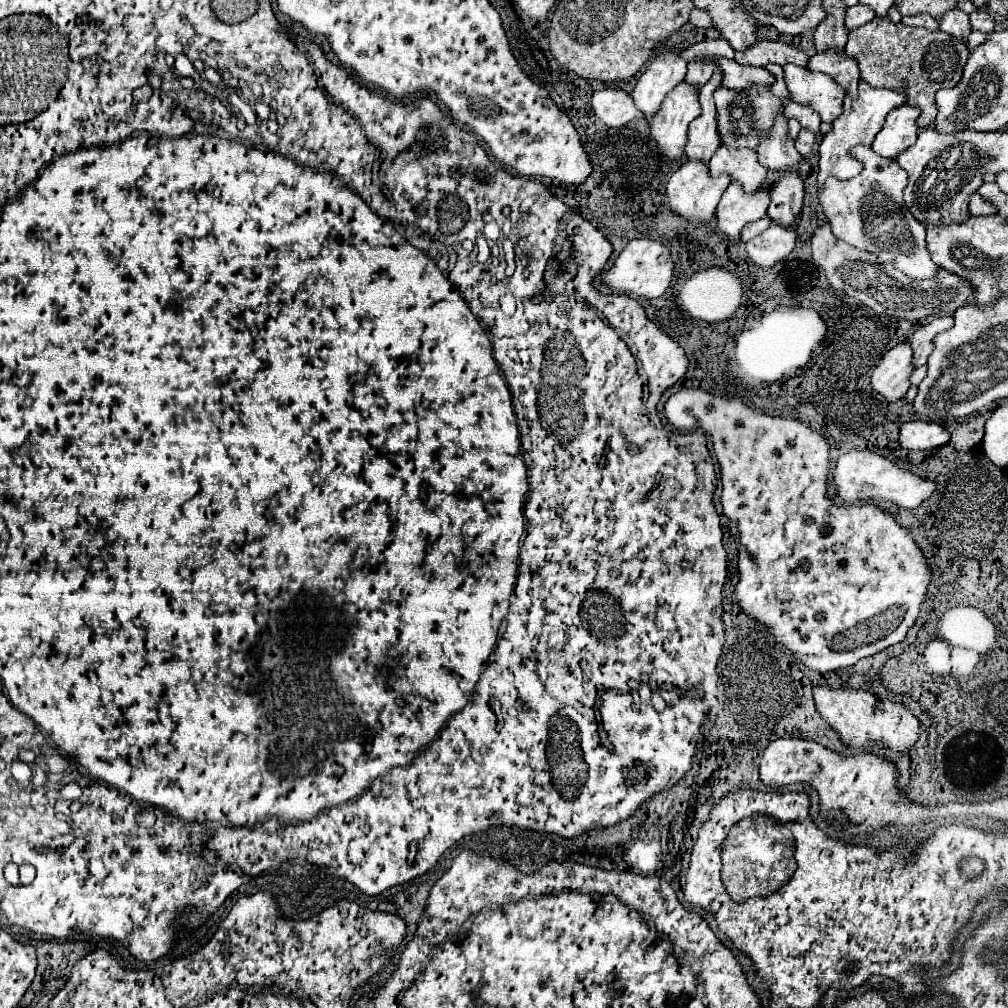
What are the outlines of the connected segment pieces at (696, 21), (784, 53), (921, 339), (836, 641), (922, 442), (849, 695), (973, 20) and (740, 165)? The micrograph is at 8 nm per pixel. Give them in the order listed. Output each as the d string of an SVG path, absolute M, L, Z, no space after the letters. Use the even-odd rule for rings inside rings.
M692 9L692 13L690 13L689 22L692 25L696 25L696 27L712 27L712 19L710 19L710 15L706 13L706 11L700 11L700 9Z
M758 41L748 53L736 51L736 61L748 63L748 65L758 65L758 67L766 67L770 63L776 63L780 67L784 67L786 63L806 67L808 55L794 45L784 45L778 41Z
M940 317L940 319L934 319L926 325L922 325L910 339L912 343L912 351L914 351L914 365L920 367L928 361L928 355L930 351L934 349L934 337L946 329L952 327L952 317Z
M684 380L678 381L669 388L659 401L657 412L663 425L668 426L668 430L672 429L668 424L670 421L670 425L674 429L690 429L692 431L692 427L694 427L694 429L702 431L704 435L712 437L714 451L716 451L716 457L720 463L722 487L724 487L722 489L722 509L724 509L724 515L732 523L736 523L736 527L740 531L740 551L738 551L740 581L736 587L736 597L742 605L742 611L752 615L760 625L764 625L778 643L784 643L790 651L794 651L806 667L820 671L820 673L850 667L862 657L870 657L870 655L874 655L874 653L878 653L890 645L904 641L906 633L912 629L912 625L916 623L916 619L920 615L922 603L926 599L926 589L928 589L928 583L932 579L930 565L926 563L926 557L920 551L920 547L916 545L916 541L912 539L910 531L902 529L892 515L888 515L886 511L878 509L872 503L850 505L850 507L834 505L834 501L826 495L826 489L828 489L826 479L828 479L828 471L830 471L830 445L820 433L816 433L808 425L804 425L796 419L784 419L784 417L772 417L766 413L758 413L758 411L746 407L740 399L724 399L724 397L710 395L702 389L680 389L682 387L684 387Z
M910 421L900 427L900 445L904 449L936 449L950 441L950 433L940 423Z
M814 685L814 701L822 719L830 723L832 729L838 731L842 741L850 747L862 747L866 743L884 743L890 749L906 751L918 739L920 723L912 715L912 711L902 703L894 703L890 699L878 699L870 691L852 689L852 687L832 689L828 685Z
M976 9L970 13L970 25L972 29L978 29L982 33L990 33L994 29L994 17L986 9Z
M720 145L714 157L710 159L710 173L712 175L728 173L732 179L742 183L746 193L752 193L758 187L762 187L766 179L766 167L758 163L756 151L730 149L726 145Z

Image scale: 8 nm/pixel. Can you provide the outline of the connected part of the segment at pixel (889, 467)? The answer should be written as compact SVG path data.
M850 451L836 461L834 469L834 483L838 487L838 495L848 503L864 503L864 501L892 501L898 507L904 509L916 509L922 501L926 501L932 491L936 489L936 483L932 479L924 479L914 475L908 469L898 467L890 459L874 453L874 451Z

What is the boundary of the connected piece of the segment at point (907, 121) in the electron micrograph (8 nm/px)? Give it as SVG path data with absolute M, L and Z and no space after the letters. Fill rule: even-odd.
M908 103L890 111L884 127L878 131L876 141L872 143L874 153L886 159L894 159L900 151L908 149L918 135L918 125L916 125L918 115L920 115L918 107Z

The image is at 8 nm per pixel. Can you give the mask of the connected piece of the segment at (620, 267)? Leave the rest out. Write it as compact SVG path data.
M634 239L620 253L614 267L604 273L604 283L616 289L618 293L630 293L634 297L654 299L668 289L672 273L674 273L674 263L670 257L670 249L666 245L652 239Z

